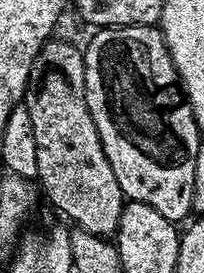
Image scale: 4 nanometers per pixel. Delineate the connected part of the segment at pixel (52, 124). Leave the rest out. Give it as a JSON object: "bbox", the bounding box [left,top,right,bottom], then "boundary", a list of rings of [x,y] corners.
{"bbox":[22,39,126,238],"boundary":[[[49,39],[38,51],[28,76],[28,87],[24,91],[22,104],[30,111],[30,123],[34,126],[34,144],[38,150],[38,171],[35,180],[39,188],[48,196],[48,201],[64,217],[69,217],[75,228],[90,231],[90,235],[111,238],[116,232],[120,216],[126,204],[122,187],[118,187],[118,179],[114,175],[114,167],[110,167],[110,159],[106,159],[106,151],[102,147],[102,139],[96,130],[94,119],[90,115],[90,107],[84,98],[86,83],[84,82],[84,55],[68,41]]]}

